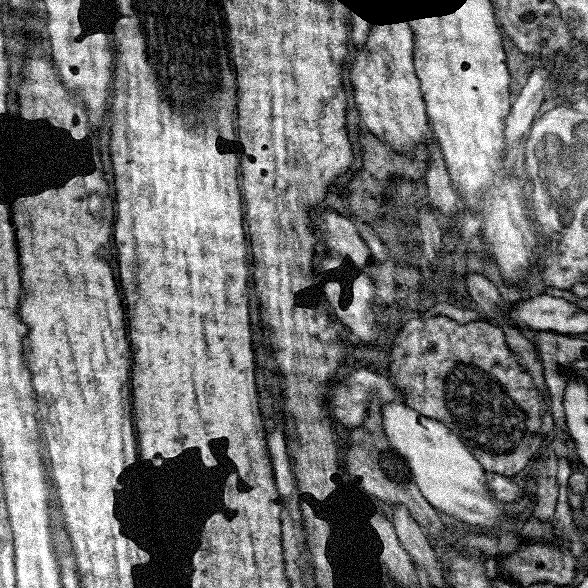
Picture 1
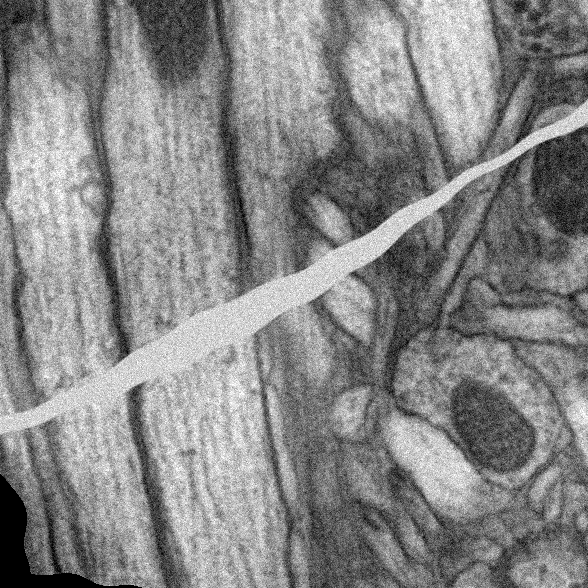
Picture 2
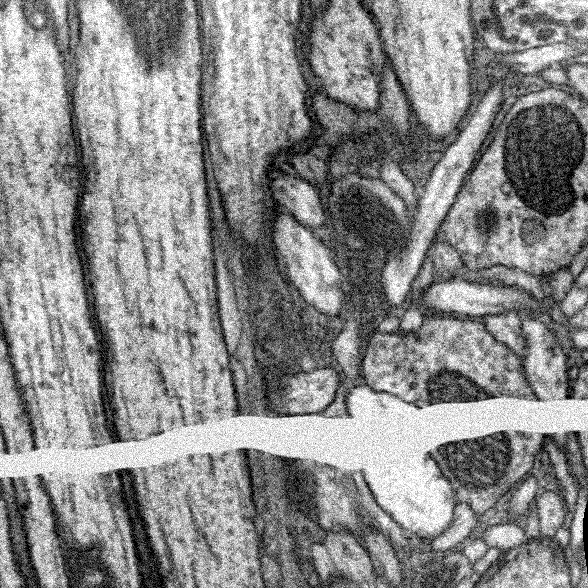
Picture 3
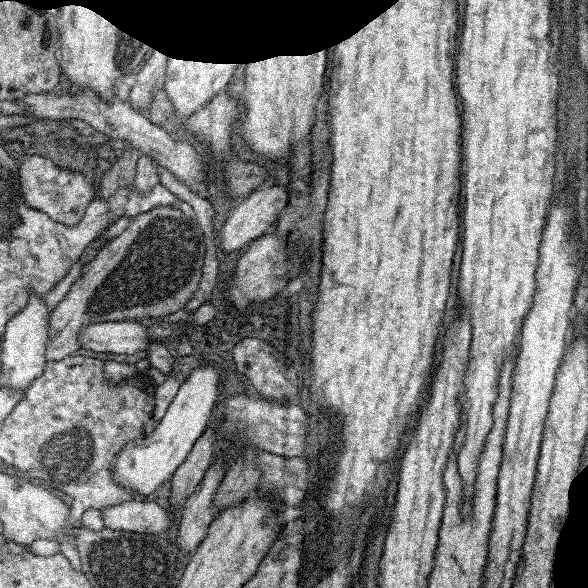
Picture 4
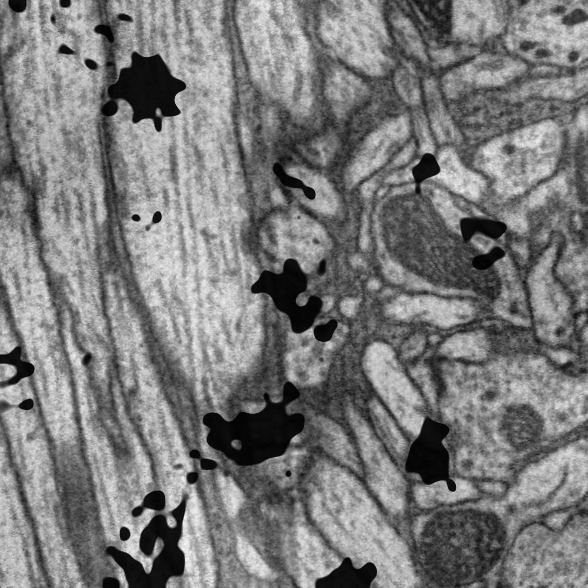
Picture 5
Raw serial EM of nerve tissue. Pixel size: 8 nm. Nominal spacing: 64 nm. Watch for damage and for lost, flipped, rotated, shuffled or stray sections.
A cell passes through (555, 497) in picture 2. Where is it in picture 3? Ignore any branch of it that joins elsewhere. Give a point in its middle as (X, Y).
(532, 527)

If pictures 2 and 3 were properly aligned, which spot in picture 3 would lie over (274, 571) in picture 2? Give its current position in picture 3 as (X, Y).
(252, 586)

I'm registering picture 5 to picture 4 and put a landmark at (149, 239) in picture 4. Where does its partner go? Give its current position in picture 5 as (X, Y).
(427, 214)

